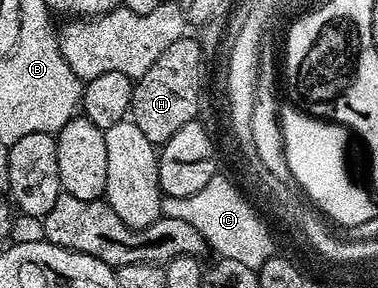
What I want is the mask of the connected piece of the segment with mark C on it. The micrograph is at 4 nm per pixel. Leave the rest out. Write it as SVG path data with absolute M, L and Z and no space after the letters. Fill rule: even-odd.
M214 176L195 195L163 200L162 214L190 223L217 256L239 260L249 269L257 271L270 257L275 256L274 239L265 221L256 213L256 207L228 177L222 176Z

